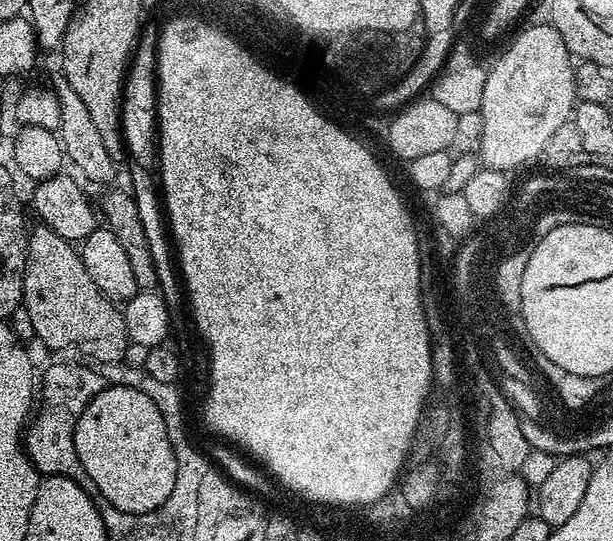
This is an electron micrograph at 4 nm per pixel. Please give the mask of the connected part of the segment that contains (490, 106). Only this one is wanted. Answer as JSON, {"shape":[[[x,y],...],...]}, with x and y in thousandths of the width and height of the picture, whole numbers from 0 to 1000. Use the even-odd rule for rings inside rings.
{"shape":[[[899,44],[868,48],[855,55],[829,85],[829,94],[794,131],[791,166],[786,170],[781,200],[788,220],[788,238],[780,261],[780,290],[798,314],[837,318],[847,307],[868,299],[886,287],[891,262],[917,229],[930,224],[940,179],[940,131],[936,109],[927,98],[923,81],[917,81],[917,67]]]}

